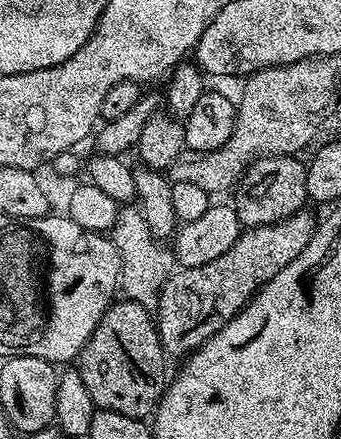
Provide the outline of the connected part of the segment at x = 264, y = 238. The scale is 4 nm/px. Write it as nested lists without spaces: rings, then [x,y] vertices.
[[[303,209],[292,217],[275,223],[247,227],[241,232],[235,244],[216,260],[198,268],[183,267],[170,275],[163,285],[156,310],[158,336],[162,338],[162,350],[167,356],[186,357],[191,351],[203,347],[216,333],[220,333],[220,329],[224,329],[224,325],[228,325],[232,317],[236,317],[236,313],[243,311],[260,287],[272,281],[272,277],[276,277],[276,273],[280,273],[280,269],[288,265],[288,261],[293,261],[296,257],[300,257],[300,253],[304,253],[304,245],[308,245],[308,241],[316,238],[316,219],[313,219],[308,212],[309,210]]]

